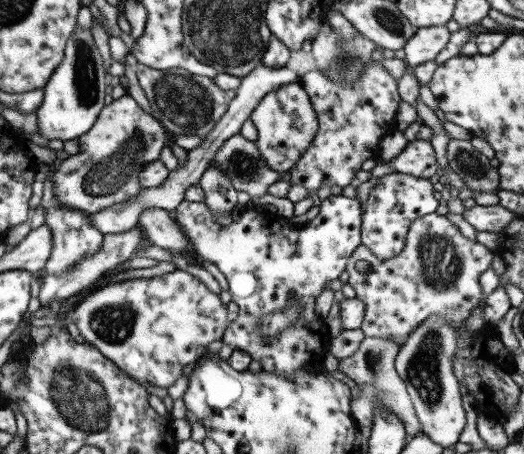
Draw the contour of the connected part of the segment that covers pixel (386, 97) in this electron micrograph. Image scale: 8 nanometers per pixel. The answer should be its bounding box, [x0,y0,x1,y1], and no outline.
[287,61,401,190]

